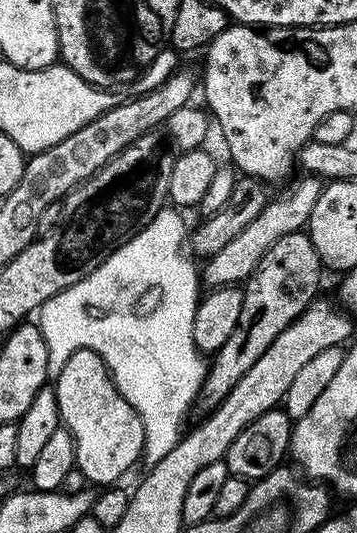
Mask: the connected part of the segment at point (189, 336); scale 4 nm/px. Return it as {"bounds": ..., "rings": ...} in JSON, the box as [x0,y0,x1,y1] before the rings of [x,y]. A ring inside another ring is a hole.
{"bounds":[37,207,208,466],"rings":[[[165,207],[162,209],[139,233],[132,233],[130,239],[120,249],[114,249],[85,279],[73,283],[73,287],[69,287],[65,291],[53,295],[53,299],[45,302],[37,314],[37,324],[41,335],[45,339],[45,347],[49,351],[48,378],[53,379],[59,374],[61,367],[65,367],[65,363],[69,363],[69,355],[73,355],[73,351],[88,349],[97,355],[101,355],[101,359],[106,363],[107,369],[111,372],[111,378],[115,380],[115,386],[119,388],[119,394],[143,418],[145,440],[143,441],[142,460],[144,462],[147,461],[146,464],[148,466],[153,466],[161,459],[165,459],[165,455],[169,455],[169,451],[173,451],[173,447],[179,442],[180,436],[185,429],[183,420],[186,419],[191,405],[193,409],[193,406],[196,404],[199,388],[203,386],[203,380],[207,375],[208,362],[204,360],[198,347],[193,343],[193,315],[195,314],[195,309],[199,306],[201,296],[201,273],[197,265],[194,265],[196,262],[186,252],[184,252],[185,254],[182,253],[182,249],[185,249],[185,238],[188,236],[189,229],[188,226],[183,226],[183,217],[179,213],[182,212],[175,207]]]}

